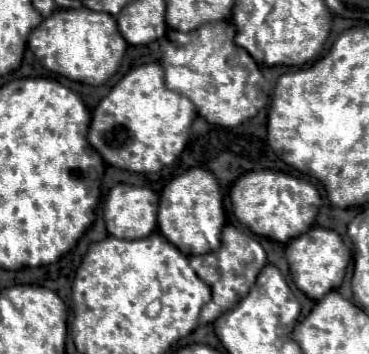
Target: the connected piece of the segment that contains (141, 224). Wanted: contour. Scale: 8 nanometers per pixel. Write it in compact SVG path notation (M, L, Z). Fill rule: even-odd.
M118 184L104 204L106 230L116 238L146 238L156 230L158 196L150 188Z

